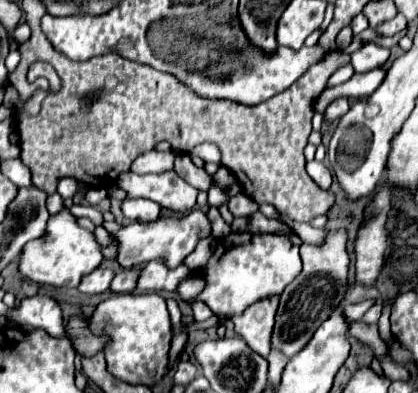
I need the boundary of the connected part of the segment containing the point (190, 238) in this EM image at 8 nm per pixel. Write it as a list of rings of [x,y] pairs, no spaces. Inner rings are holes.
[[[192,209],[184,215],[160,217],[152,223],[130,223],[122,231],[114,233],[114,237],[120,241],[118,263],[122,267],[134,267],[134,265],[148,263],[152,259],[160,259],[160,261],[164,261],[164,265],[174,269],[184,261],[186,255],[192,253],[192,249],[204,237],[210,237],[210,233],[212,233],[212,225],[210,225],[210,219],[206,217],[206,213],[202,209]]]

